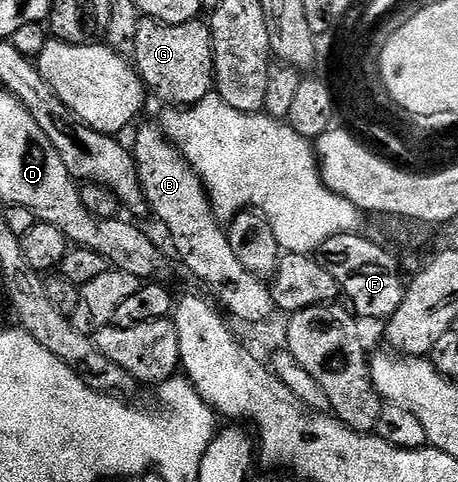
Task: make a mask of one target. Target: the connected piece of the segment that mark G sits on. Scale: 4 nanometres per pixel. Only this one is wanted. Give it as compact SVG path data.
M150 18L140 19L137 26L136 52L133 67L144 85L167 106L186 110L192 104L212 95L216 87L214 50L211 47L211 29L202 19L187 24L161 24Z

